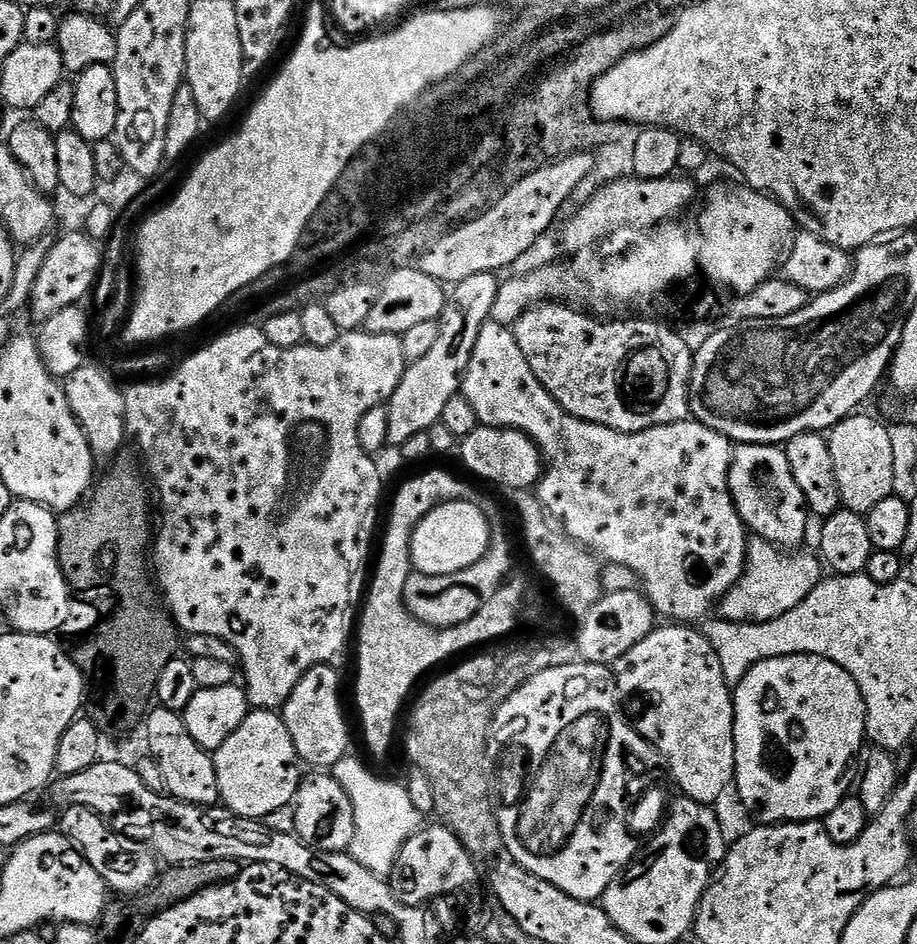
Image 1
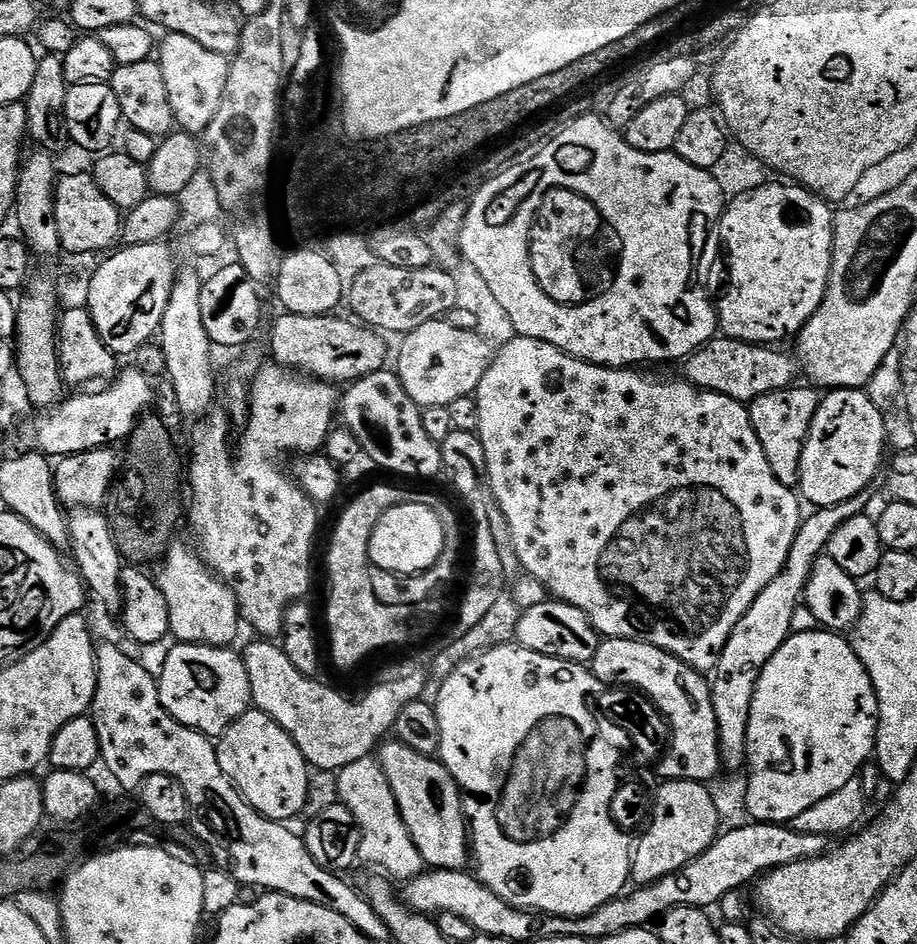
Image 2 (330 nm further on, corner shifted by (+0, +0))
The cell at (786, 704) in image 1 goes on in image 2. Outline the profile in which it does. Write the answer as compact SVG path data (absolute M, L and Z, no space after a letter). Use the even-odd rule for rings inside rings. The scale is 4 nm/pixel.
M813 630L810 632L793 632L788 641L766 662L762 674L754 690L754 702L750 706L750 726L748 727L748 763L746 776L748 781L748 809L747 815L752 818L761 818L766 824L788 824L797 818L804 810L809 810L822 798L828 798L834 791L846 786L851 779L859 777L864 764L873 759L876 750L876 727L879 725L879 700L872 685L870 674L866 666L852 649L851 643L843 635L831 630Z

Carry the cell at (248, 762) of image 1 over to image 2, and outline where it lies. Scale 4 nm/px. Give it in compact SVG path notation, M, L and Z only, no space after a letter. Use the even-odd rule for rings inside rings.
M249 710L242 713L219 737L216 753L222 770L244 795L246 803L266 818L292 822L307 806L310 765L290 734L265 712Z

